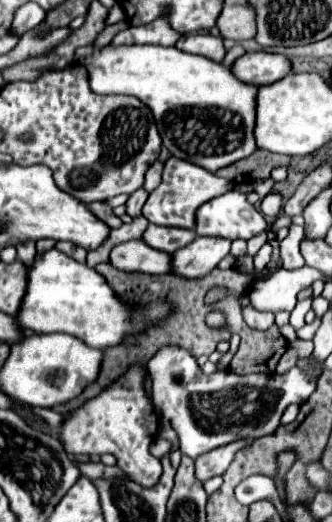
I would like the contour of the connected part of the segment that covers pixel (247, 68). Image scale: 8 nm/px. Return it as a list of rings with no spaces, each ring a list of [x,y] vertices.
[[[246,52],[232,64],[232,74],[246,84],[266,86],[290,74],[290,60],[282,54],[270,52]]]

